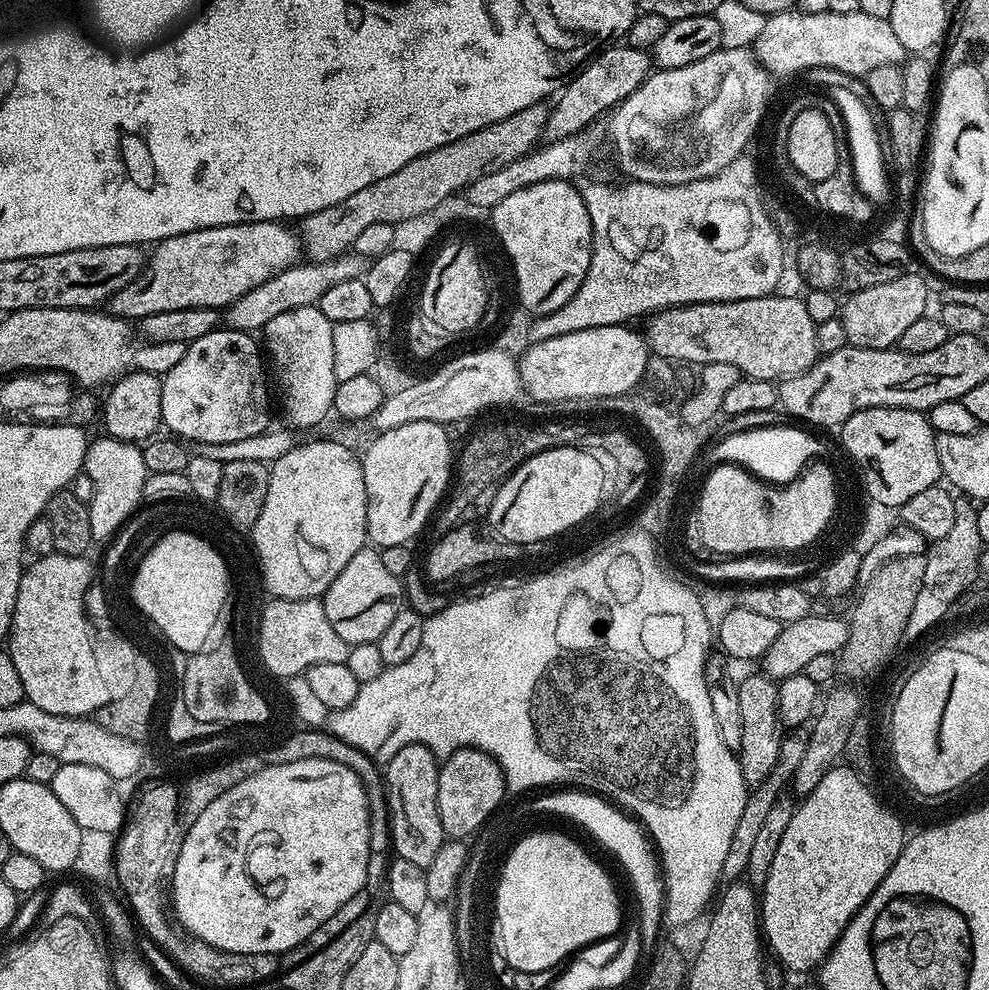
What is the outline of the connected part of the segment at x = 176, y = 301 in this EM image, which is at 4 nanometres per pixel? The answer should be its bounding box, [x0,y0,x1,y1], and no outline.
[106,220,302,322]

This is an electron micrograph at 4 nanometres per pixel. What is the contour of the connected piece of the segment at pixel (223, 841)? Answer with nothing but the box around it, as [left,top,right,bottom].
[170,758,374,955]

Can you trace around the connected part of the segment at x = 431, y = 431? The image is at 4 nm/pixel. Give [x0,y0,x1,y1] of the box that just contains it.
[362,422,454,549]

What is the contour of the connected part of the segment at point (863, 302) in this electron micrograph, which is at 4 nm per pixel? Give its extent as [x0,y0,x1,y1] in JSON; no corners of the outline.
[840,272,928,349]

